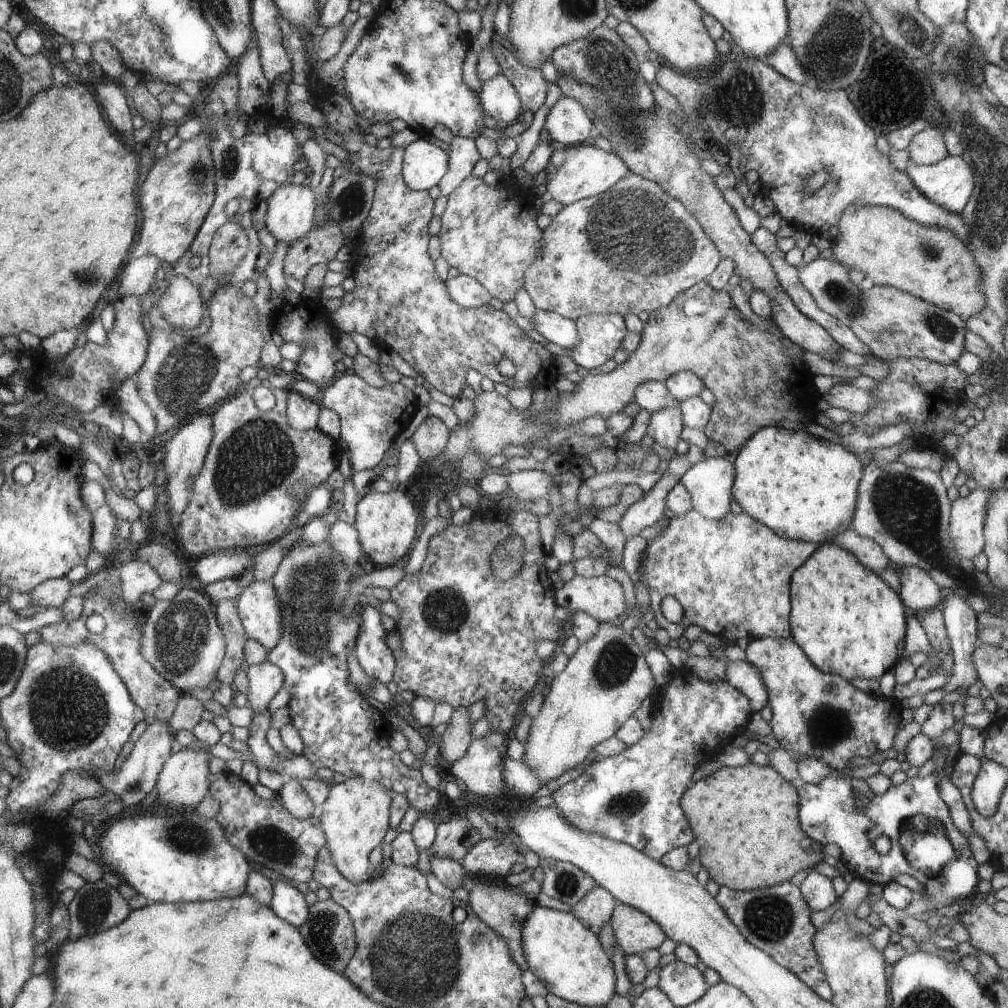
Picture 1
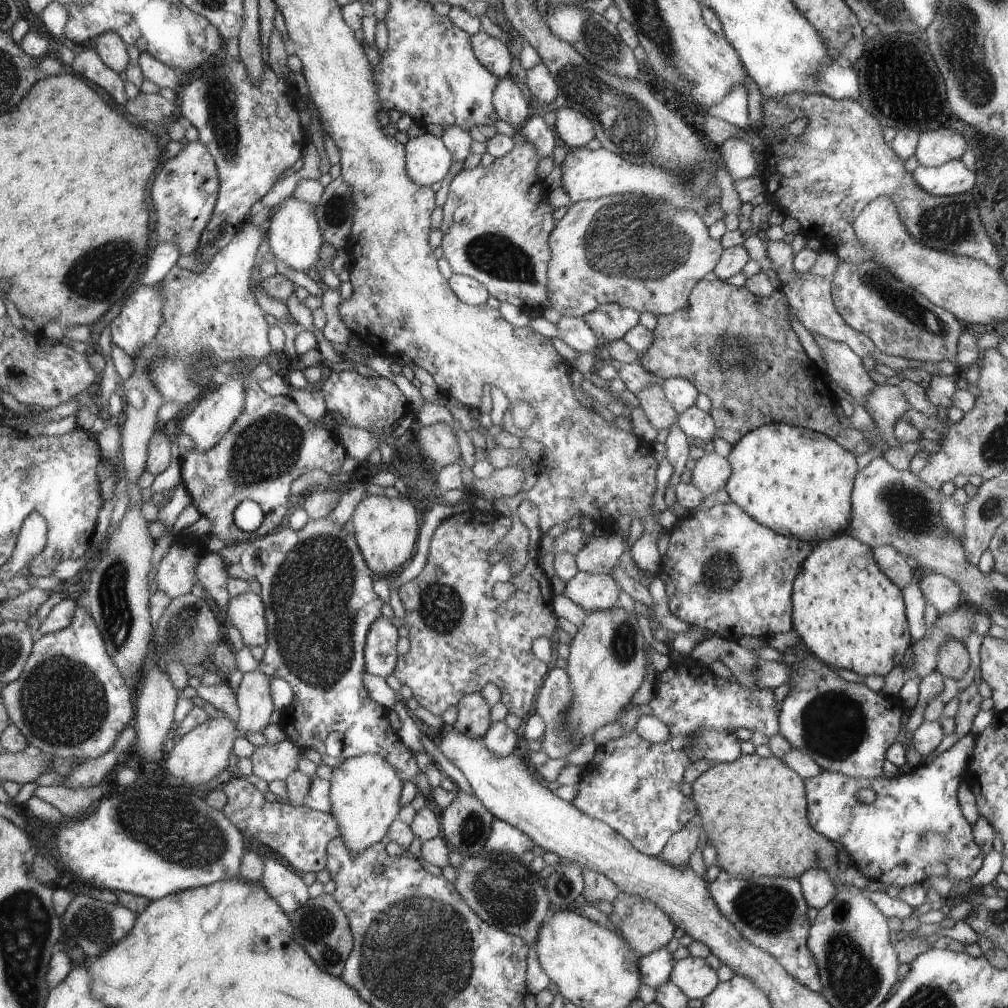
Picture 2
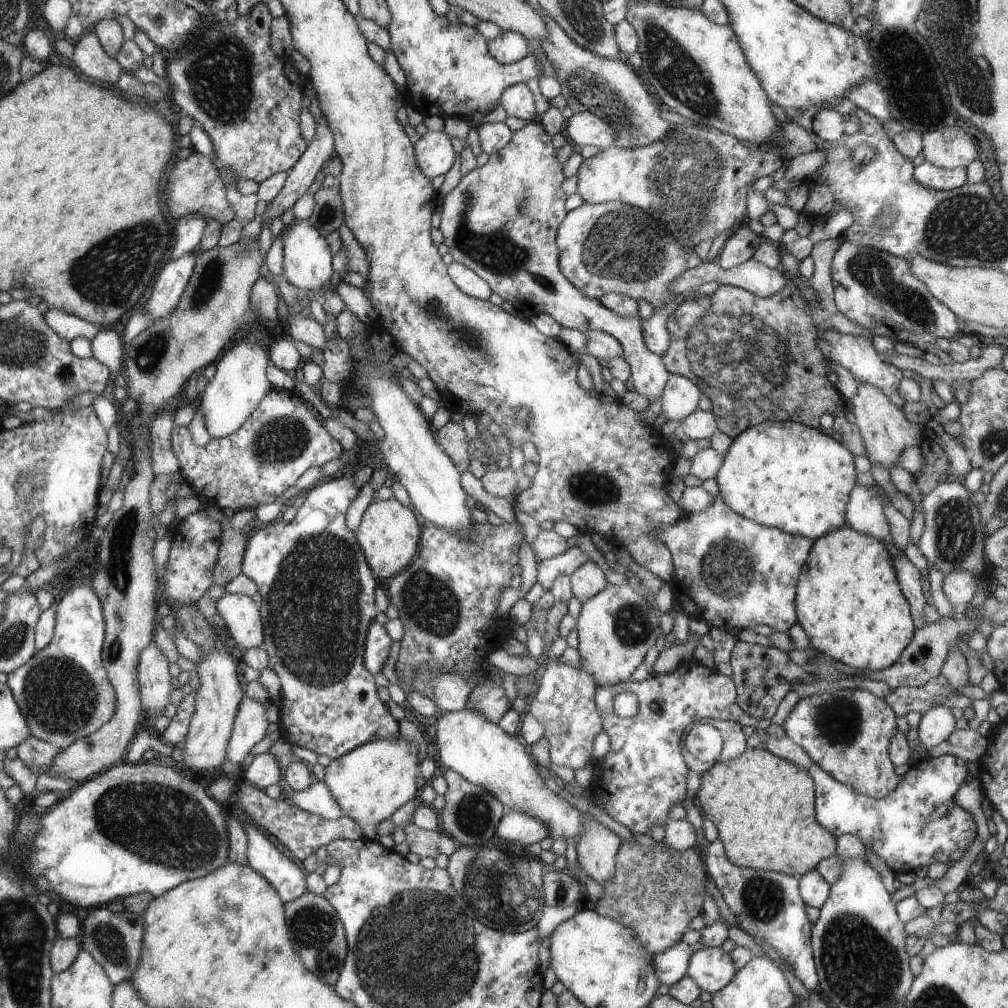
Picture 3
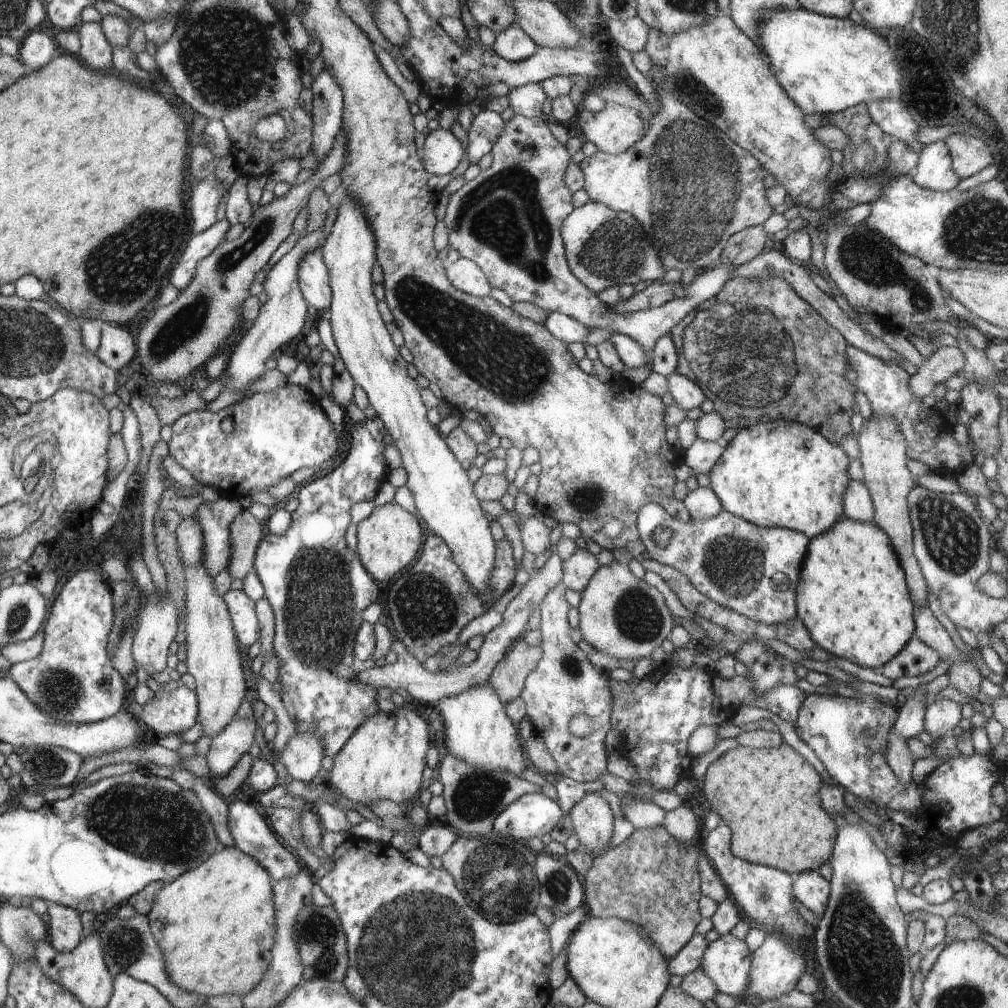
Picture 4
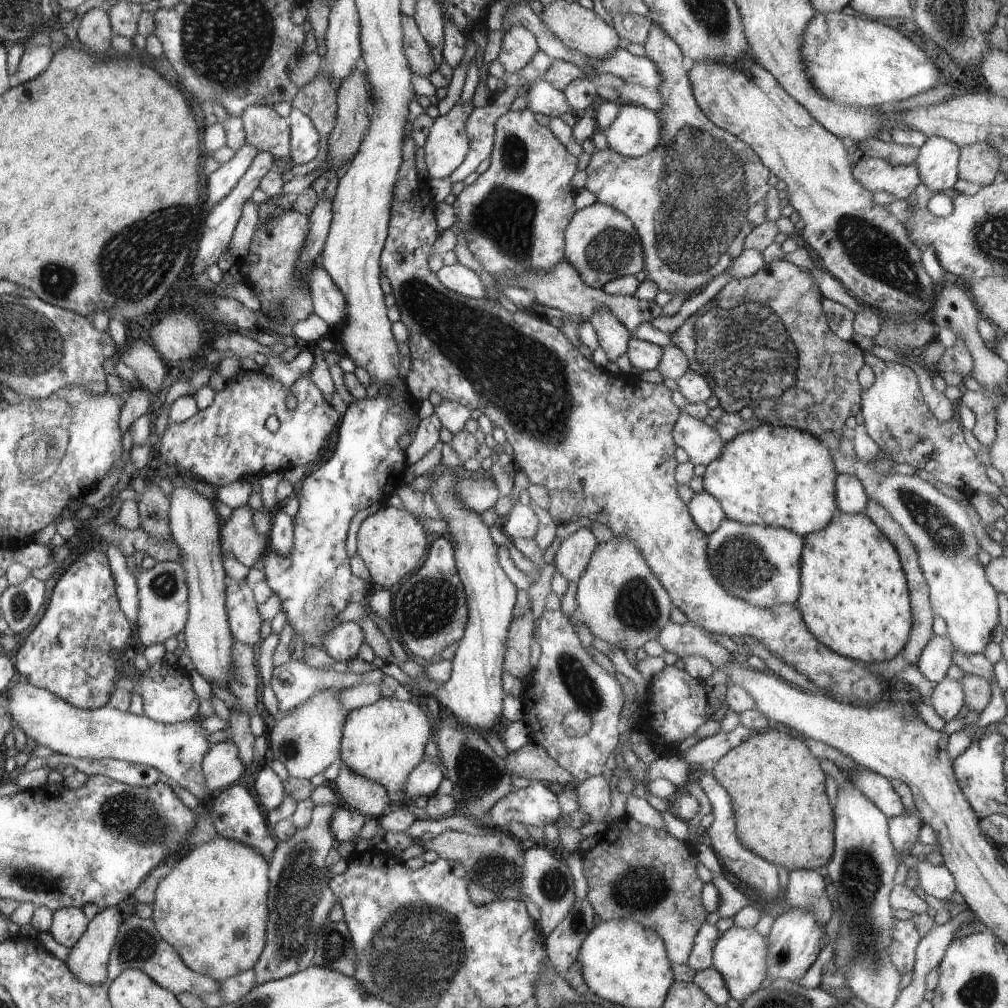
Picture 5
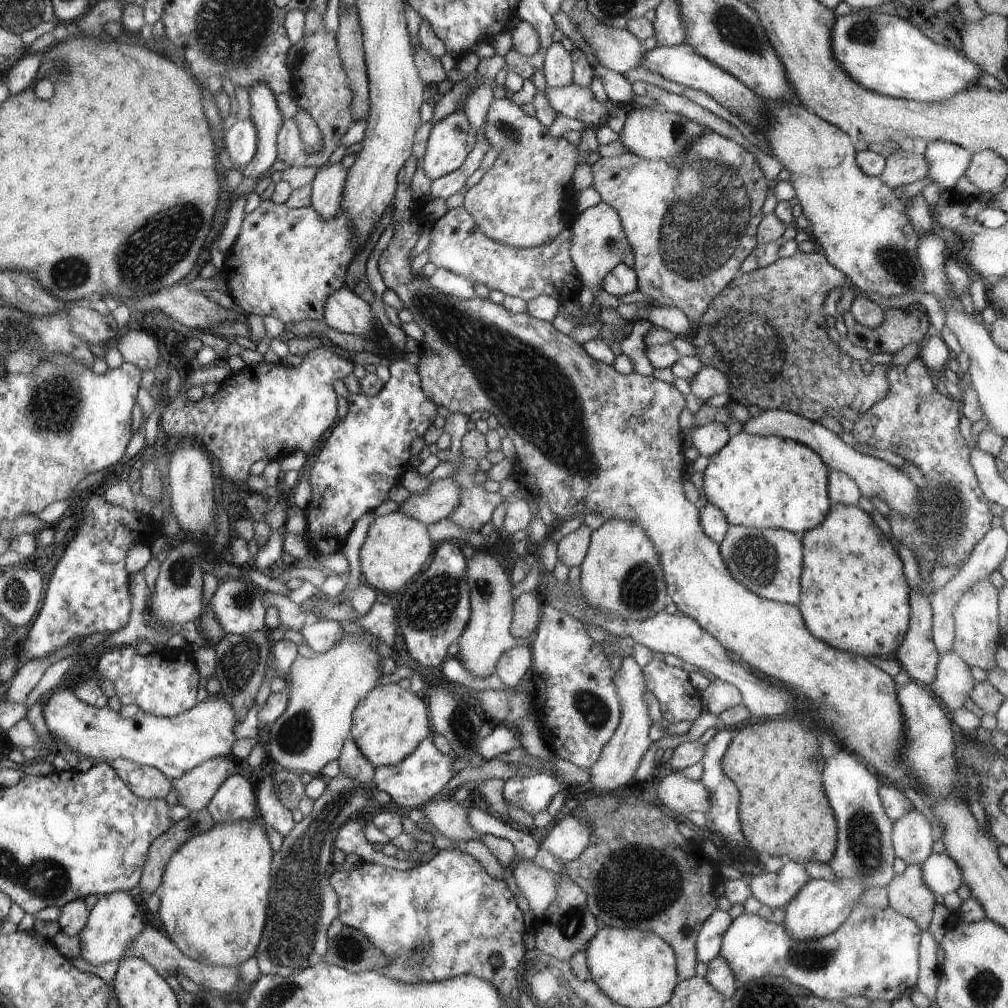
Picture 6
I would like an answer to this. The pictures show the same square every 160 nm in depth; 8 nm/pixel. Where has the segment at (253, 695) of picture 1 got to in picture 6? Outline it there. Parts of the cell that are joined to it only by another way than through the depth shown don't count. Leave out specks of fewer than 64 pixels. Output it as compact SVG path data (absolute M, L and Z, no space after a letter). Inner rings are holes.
M233 756L212 758L171 781L178 792L178 804L190 811L207 808L214 794L232 774L248 776L249 770L243 762Z

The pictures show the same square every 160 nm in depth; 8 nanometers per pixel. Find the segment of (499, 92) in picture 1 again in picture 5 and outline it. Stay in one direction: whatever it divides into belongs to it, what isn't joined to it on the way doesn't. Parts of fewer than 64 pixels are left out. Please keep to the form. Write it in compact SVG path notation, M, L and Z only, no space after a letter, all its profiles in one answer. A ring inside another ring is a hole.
M542 79L532 84L526 98L527 108L536 114L547 114L550 118L556 118L565 112L574 113L567 105L563 91Z

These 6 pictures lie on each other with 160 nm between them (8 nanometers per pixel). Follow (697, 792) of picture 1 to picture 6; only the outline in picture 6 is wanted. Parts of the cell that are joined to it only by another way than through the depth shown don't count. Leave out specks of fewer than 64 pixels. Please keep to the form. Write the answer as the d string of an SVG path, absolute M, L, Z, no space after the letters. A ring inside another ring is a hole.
M796 716L763 724L760 720L765 721L758 719L734 731L721 760L724 774L739 790L742 834L757 853L788 856L801 865L827 863L834 856L837 824L822 782L826 759L820 750L820 734Z

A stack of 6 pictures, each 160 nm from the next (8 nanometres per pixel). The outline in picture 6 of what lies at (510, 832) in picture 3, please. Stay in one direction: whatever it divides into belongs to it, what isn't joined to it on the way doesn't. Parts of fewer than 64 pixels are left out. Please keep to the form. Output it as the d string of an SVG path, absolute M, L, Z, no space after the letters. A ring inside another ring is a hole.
M531 771L530 774L514 774L514 778L506 780L503 794L508 805L534 817L538 812L547 810L554 796L566 787L562 778Z

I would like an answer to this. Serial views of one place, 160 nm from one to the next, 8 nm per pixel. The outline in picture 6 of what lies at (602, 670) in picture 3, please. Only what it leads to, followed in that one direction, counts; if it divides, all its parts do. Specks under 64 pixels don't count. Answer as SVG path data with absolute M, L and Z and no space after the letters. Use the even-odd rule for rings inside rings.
M608 518L598 530L594 530L586 557L580 564L580 573L578 584L590 608L604 610L604 612L633 620L646 620L665 608L668 596L658 550L654 548L654 542L648 538L646 530L634 522L626 522L620 518Z

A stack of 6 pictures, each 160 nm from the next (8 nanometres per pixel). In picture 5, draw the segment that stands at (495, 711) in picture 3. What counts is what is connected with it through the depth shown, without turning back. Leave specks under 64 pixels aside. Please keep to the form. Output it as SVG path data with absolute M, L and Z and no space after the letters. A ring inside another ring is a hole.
M532 611L513 620L512 628L509 630L505 656L506 674L523 681L524 676L529 676L534 670L530 663L530 644L532 643L534 617Z

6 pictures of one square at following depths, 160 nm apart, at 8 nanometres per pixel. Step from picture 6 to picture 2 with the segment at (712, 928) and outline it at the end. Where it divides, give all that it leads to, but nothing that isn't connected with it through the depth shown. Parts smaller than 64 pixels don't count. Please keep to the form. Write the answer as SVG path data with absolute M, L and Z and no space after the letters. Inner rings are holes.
M662 948L641 956L638 961L641 982L655 989L668 981L674 966L671 954L666 948Z

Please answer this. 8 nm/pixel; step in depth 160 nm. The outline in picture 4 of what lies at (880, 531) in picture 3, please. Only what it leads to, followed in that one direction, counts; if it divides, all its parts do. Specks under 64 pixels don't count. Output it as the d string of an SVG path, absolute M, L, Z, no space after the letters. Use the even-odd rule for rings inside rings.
M850 479L843 496L844 516L865 523L874 523L875 510L868 487L859 481Z

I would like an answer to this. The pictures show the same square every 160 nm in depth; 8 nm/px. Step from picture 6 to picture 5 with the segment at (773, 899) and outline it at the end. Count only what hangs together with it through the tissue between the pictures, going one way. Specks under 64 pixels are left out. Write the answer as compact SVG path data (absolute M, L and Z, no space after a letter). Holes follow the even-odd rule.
M812 869L789 871L786 902L793 907L811 911L825 929L832 918L832 902L826 891L824 878Z

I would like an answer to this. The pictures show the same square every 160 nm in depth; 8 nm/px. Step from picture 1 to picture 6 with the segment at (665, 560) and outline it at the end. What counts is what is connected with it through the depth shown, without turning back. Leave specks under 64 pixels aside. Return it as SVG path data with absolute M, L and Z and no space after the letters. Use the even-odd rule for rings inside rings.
M729 525L726 536L719 544L726 568L742 585L766 600L800 604L803 567L803 535L784 529L755 529Z

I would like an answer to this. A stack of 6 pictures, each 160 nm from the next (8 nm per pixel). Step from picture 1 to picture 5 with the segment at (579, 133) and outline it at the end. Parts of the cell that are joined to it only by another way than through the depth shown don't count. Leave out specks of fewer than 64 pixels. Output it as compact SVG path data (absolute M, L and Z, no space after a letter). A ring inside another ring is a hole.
M624 102L619 103L619 112L612 124L608 128L598 126L598 130L605 132L608 146L614 152L621 154L623 157L641 157L659 143L661 118L645 106Z

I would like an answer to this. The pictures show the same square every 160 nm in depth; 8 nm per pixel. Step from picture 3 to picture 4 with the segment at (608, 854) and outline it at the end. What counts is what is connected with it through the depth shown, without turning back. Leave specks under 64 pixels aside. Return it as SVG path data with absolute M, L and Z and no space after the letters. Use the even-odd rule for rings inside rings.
M597 792L588 793L570 809L569 815L581 852L596 858L611 849L615 818L605 798Z

